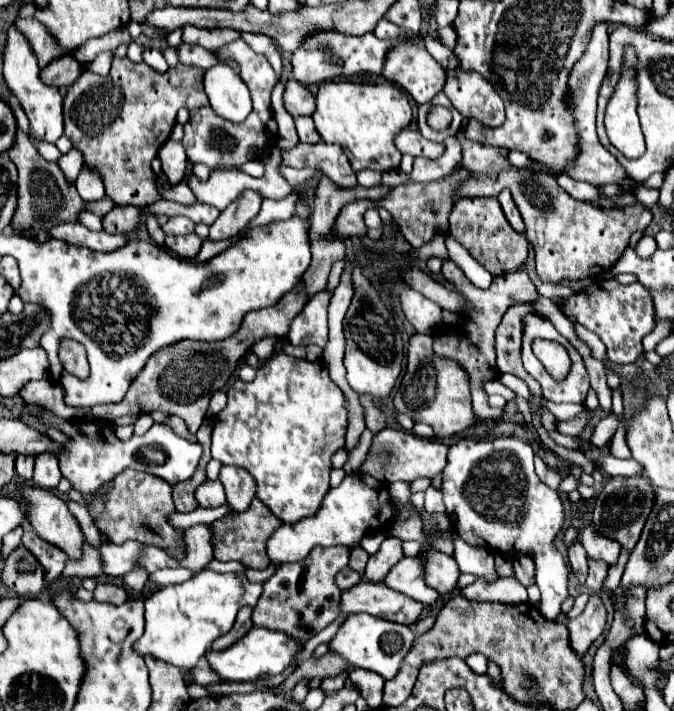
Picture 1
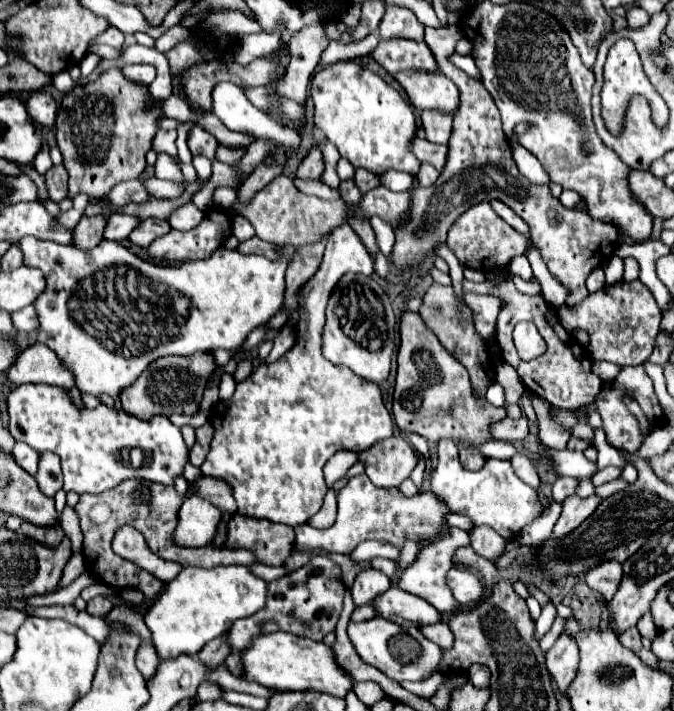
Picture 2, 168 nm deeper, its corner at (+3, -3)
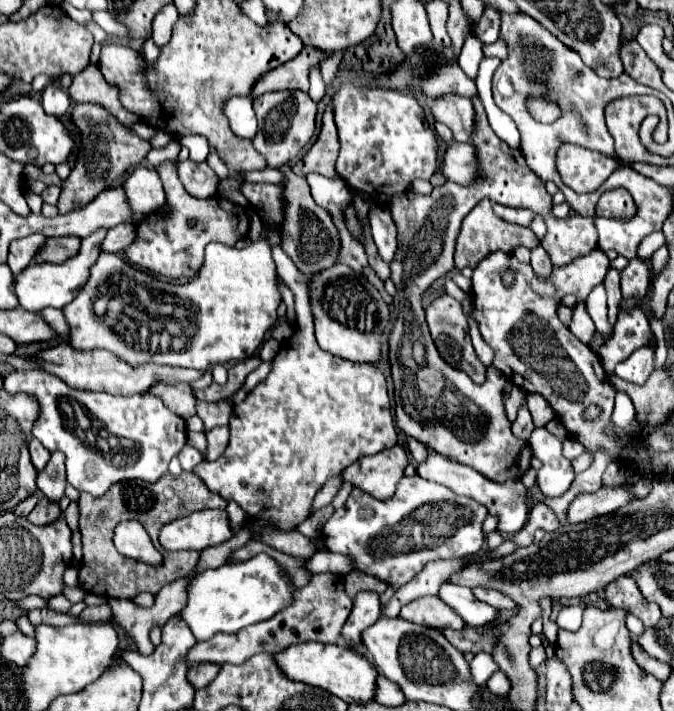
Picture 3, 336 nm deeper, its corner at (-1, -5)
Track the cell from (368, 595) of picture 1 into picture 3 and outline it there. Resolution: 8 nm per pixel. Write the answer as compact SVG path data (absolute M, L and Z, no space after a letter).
M423 596L411 604L405 604L401 608L401 618L421 624L421 626L437 628L437 630L445 630L445 628L463 630L465 628L463 618L453 608L449 608L439 596Z

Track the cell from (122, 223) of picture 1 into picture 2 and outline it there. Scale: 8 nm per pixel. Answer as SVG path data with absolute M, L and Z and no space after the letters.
M97 214L97 216L83 216L79 224L73 228L75 236L75 246L81 250L91 250L103 240L105 226L109 222L107 214Z

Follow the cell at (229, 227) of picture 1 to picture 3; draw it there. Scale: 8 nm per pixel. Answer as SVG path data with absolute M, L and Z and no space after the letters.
M277 90L265 92L253 100L253 108L259 120L259 132L253 138L253 146L267 160L269 168L277 168L285 162L291 162L307 146L315 132L317 104L301 90Z

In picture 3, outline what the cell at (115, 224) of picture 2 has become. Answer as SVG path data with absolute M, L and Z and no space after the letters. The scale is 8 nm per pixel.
M105 228L95 230L91 236L81 240L81 252L77 252L75 256L71 256L69 260L61 262L61 264L29 264L17 278L15 278L15 292L19 298L21 308L29 310L29 312L41 312L45 308L65 308L77 294L79 290L87 284L89 280L89 268L95 264L95 260L99 258L97 252L97 244L101 240L101 236L105 236Z

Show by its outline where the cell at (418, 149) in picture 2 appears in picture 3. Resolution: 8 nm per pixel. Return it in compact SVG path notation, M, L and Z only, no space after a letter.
M451 142L445 152L439 172L443 172L447 180L453 180L455 184L467 186L477 180L477 174L479 174L477 166L479 166L477 150L473 148L473 144Z

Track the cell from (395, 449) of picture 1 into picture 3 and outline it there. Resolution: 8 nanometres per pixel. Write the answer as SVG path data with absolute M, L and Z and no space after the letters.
M393 446L381 450L373 456L363 456L345 472L341 472L343 482L371 494L377 500L393 496L397 480L403 478L403 468L407 466L407 452L403 446Z

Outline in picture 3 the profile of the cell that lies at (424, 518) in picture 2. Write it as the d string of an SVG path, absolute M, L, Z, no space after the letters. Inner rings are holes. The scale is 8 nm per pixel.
M403 476L395 494L387 500L375 500L355 488L345 506L335 510L325 522L323 540L329 552L351 556L355 570L375 576L389 588L399 590L413 580L427 562L475 556L485 542L485 518L487 508L469 496L459 496L419 476ZM421 508L429 514L423 516L419 512Z

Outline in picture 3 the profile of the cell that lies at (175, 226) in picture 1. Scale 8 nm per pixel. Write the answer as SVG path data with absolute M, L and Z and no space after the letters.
M117 224L115 228L107 230L107 236L101 240L99 250L117 254L125 246L129 246L135 240L135 226L133 224Z

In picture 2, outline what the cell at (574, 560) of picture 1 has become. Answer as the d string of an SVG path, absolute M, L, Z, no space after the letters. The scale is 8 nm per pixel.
M569 496L563 500L563 512L561 518L557 520L553 528L555 538L565 538L569 536L585 518L593 514L593 510L599 506L601 498L599 496L589 496L589 498L579 498L579 496Z

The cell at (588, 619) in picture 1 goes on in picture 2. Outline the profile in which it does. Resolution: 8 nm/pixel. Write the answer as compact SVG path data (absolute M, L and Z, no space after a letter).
M561 634L553 644L553 648L547 650L545 658L547 658L547 670L557 682L557 688L561 692L567 692L579 664L579 648L575 638L571 634Z

